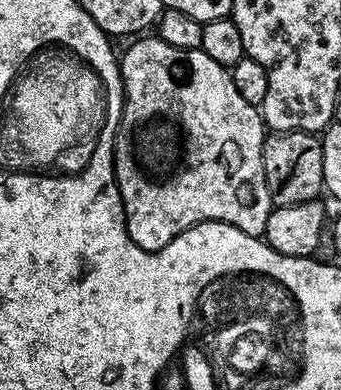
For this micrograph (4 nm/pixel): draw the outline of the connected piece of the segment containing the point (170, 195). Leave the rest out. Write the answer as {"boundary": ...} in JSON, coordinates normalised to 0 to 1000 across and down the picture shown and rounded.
{"boundary":[[[428,87],[396,100],[352,144],[358,179],[358,300],[346,315],[346,341],[334,351],[334,454],[358,500],[358,526],[370,551],[370,587],[399,621],[428,646],[466,646],[504,610],[516,610],[540,590],[578,574],[598,574],[607,564],[633,564],[645,574],[677,574],[692,590],[716,590],[730,605],[777,608],[786,559],[798,541],[792,490],[774,456],[774,415],[768,413],[768,367],[780,362],[783,331],[768,315],[768,290],[748,269],[716,262],[704,231],[692,231],[677,177],[645,169],[610,149],[589,123],[528,128],[516,118],[493,118],[493,108],[466,103],[460,90]]]}

